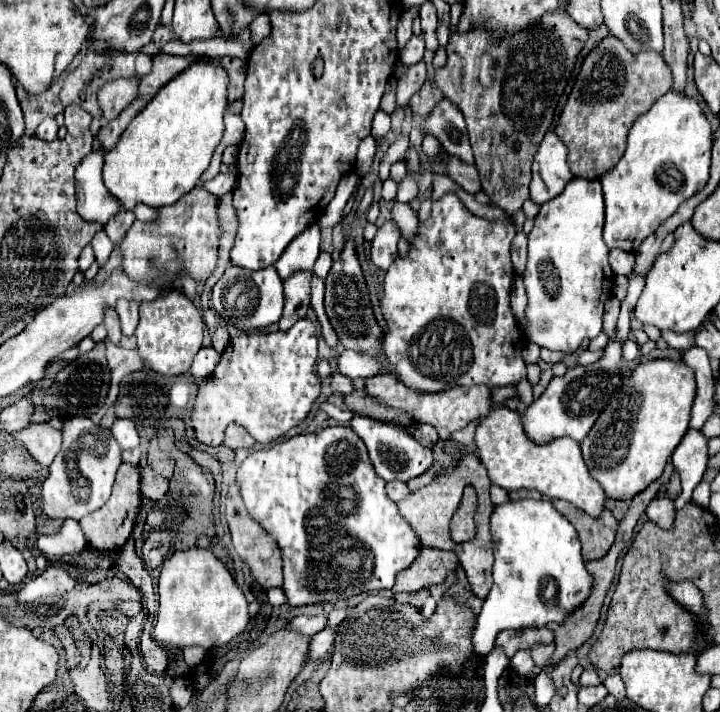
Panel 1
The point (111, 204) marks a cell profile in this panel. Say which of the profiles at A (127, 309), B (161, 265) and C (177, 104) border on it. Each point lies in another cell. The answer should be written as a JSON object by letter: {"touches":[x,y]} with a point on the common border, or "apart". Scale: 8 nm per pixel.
{"A":"apart","B":"apart","C":{"touches":[105,184]}}

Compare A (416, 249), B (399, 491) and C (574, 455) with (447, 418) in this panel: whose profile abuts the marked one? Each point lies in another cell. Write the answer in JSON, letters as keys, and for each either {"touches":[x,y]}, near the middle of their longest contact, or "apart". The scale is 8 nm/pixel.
{"A":{"touches":[432,391]},"B":"apart","C":{"touches":[486,413]}}

